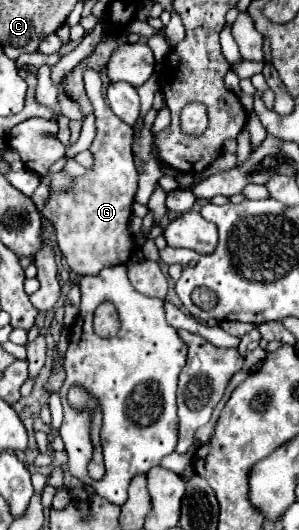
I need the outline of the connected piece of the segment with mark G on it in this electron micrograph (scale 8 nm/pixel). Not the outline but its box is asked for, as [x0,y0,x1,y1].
[42,70,138,276]

